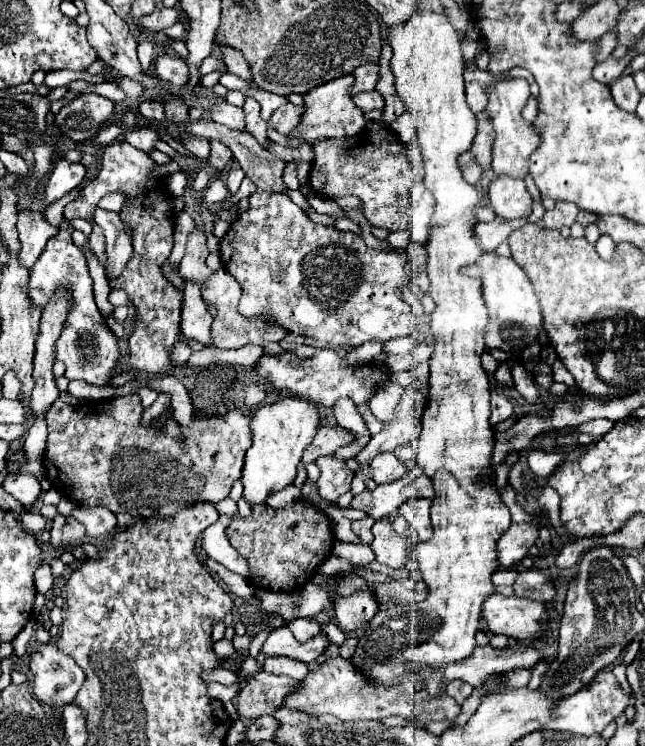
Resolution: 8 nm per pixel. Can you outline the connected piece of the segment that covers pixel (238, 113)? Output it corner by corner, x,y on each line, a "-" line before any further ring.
215,103
211,105
211,113
209,117
229,129
235,129
235,131
245,131
245,113
243,109
233,109
233,105
229,103

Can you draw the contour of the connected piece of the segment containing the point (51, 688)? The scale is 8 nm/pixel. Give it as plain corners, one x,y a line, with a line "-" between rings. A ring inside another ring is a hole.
41,645
29,663
29,671
33,675
33,693
39,701
49,707
65,707
67,703
75,703
75,695
85,683
83,669
77,663
63,655
57,645

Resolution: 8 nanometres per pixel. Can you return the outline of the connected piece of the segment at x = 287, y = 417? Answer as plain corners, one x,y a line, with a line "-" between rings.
285,397
273,405
263,405
251,417
251,431
253,431
253,445
245,455
243,465
243,499
253,505
267,505
267,497
273,491
281,491
293,485
297,477
297,465
305,447
313,441
313,435
319,425
319,411
297,397

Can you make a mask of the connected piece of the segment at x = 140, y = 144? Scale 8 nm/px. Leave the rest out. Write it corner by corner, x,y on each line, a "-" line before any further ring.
135,129
135,131
129,131
125,133
125,141
129,145
133,145
135,149
139,151
145,151
145,153
151,153
155,149
155,143
161,139
161,135
155,131
155,129

